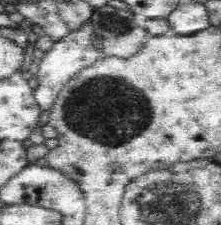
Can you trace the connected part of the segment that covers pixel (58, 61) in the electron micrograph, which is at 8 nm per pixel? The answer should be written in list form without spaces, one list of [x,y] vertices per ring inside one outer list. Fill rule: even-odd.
[[[91,21],[84,24],[78,32],[70,32],[62,40],[53,42],[49,50],[43,54],[43,58],[38,66],[38,72],[34,76],[38,79],[38,86],[33,90],[33,97],[41,112],[48,112],[54,104],[55,98],[60,94],[60,90],[68,83],[82,68],[90,66],[100,56],[100,47],[92,45],[94,40]]]

